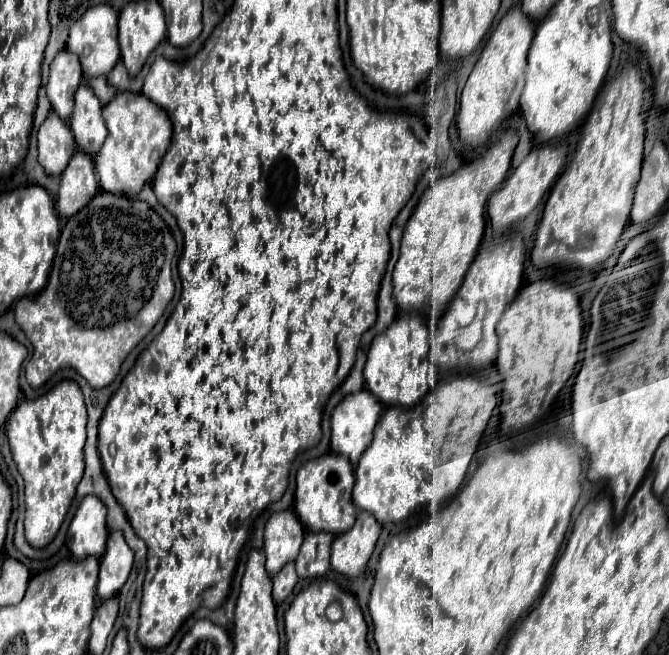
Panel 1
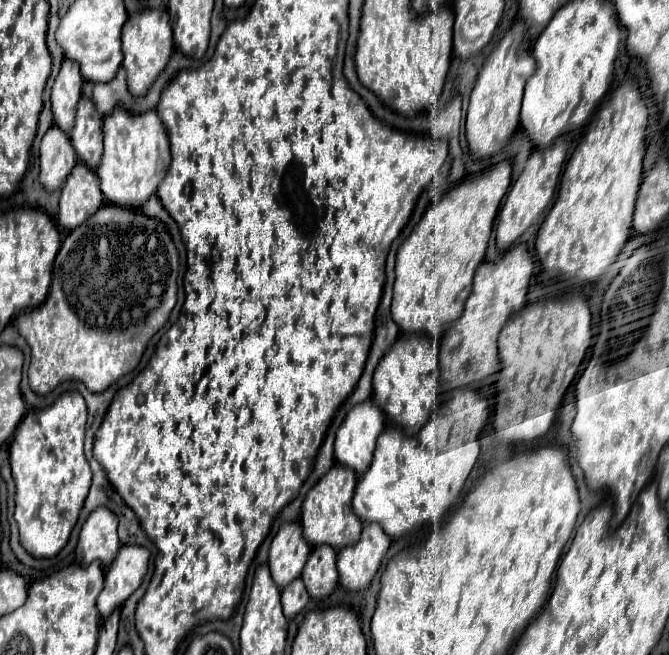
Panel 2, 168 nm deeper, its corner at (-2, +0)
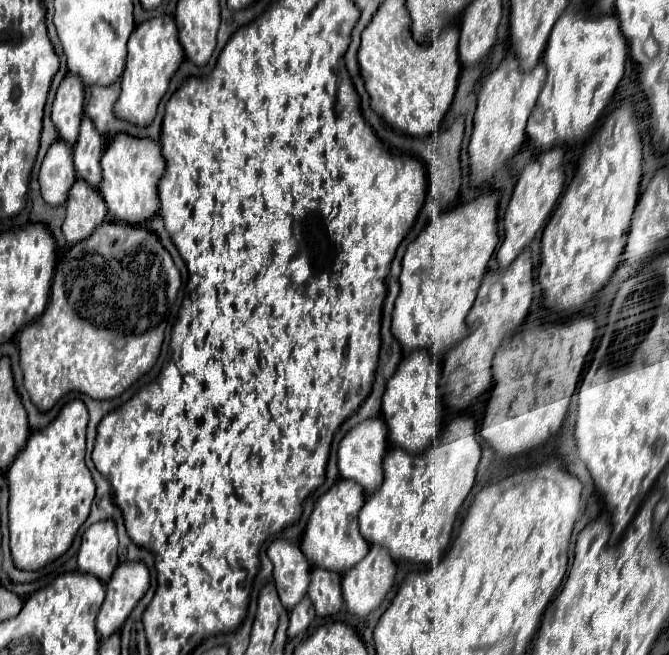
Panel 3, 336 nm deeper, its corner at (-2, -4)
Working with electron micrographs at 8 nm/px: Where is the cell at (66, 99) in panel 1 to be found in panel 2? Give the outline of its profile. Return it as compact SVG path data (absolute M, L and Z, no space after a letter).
M64 61L52 87L54 123L62 131L72 131L76 117L76 103L82 97L82 75L76 61Z

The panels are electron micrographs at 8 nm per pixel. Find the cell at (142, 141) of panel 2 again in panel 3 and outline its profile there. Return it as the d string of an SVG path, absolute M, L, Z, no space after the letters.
M116 135L102 157L104 179L100 183L100 193L108 205L110 219L126 223L126 225L140 225L158 215L160 201L158 201L158 181L164 173L166 161L162 157L162 149L156 141L136 139L130 135Z

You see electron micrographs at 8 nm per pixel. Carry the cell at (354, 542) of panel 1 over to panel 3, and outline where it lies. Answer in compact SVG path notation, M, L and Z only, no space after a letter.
M370 545L368 555L342 575L342 595L350 613L366 617L380 607L394 585L396 563L386 549Z

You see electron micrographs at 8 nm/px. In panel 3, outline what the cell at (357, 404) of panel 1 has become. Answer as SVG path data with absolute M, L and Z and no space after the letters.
M374 417L374 419L358 423L340 441L340 449L338 449L340 477L348 477L348 479L356 481L364 489L366 495L372 493L372 489L376 489L376 485L380 485L380 477L384 477L384 471L380 469L380 465L382 465L386 451L388 451L388 427L384 425L382 417Z

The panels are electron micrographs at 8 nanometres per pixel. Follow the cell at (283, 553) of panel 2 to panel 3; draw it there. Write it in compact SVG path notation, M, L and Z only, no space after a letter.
M276 539L268 547L268 557L274 565L274 585L284 609L292 609L300 603L300 597L308 593L310 585L310 561L304 557L298 543Z

